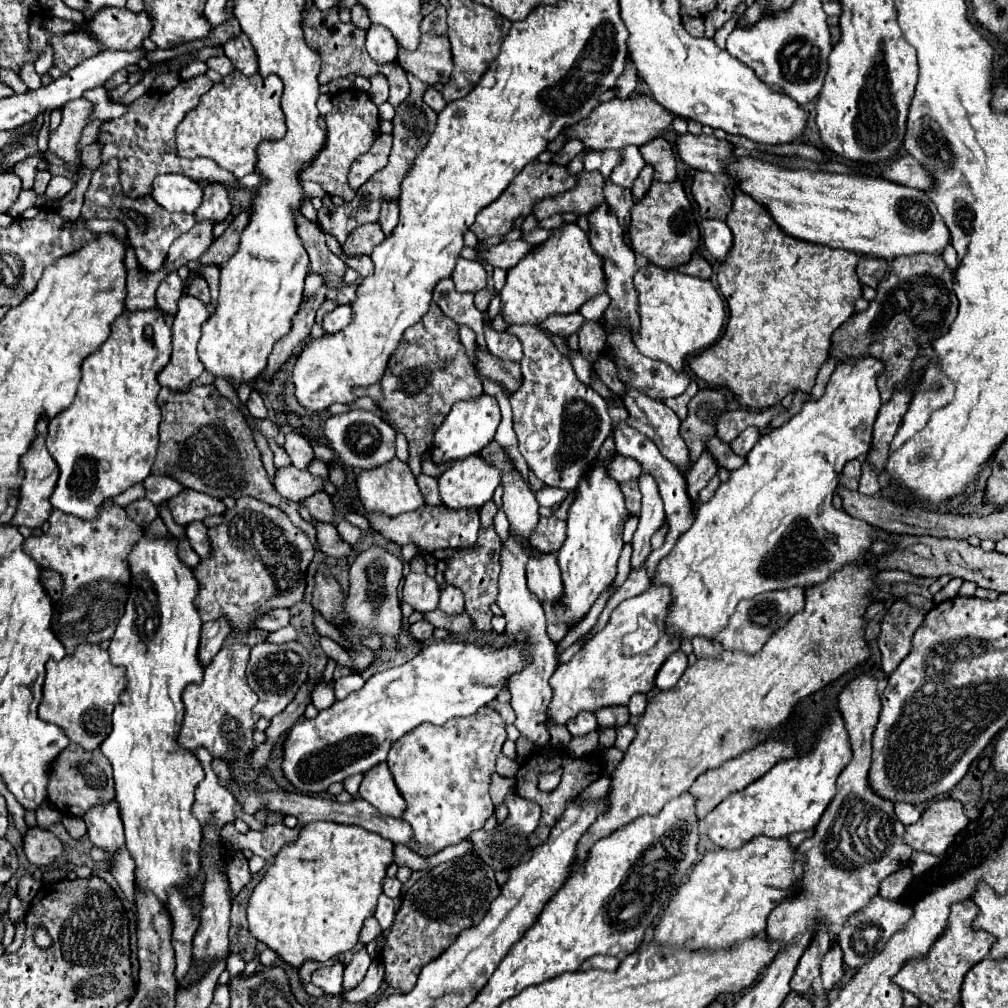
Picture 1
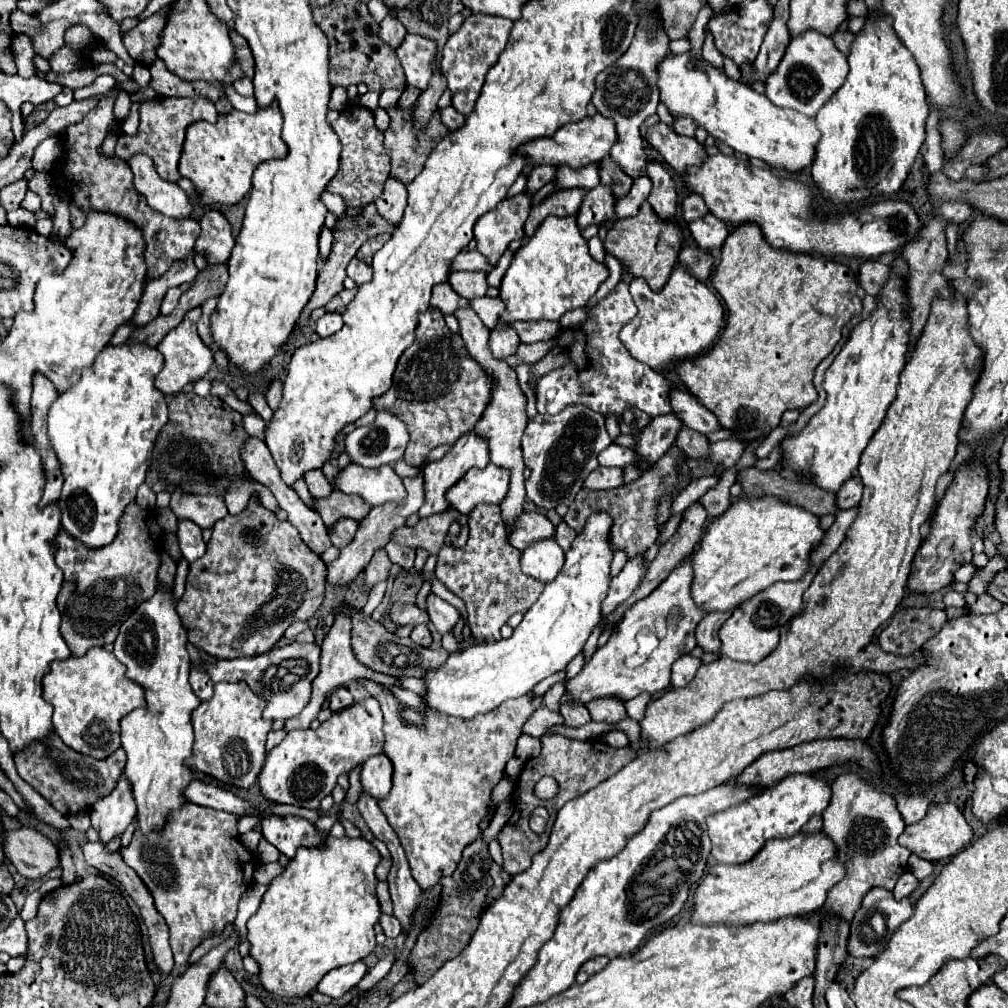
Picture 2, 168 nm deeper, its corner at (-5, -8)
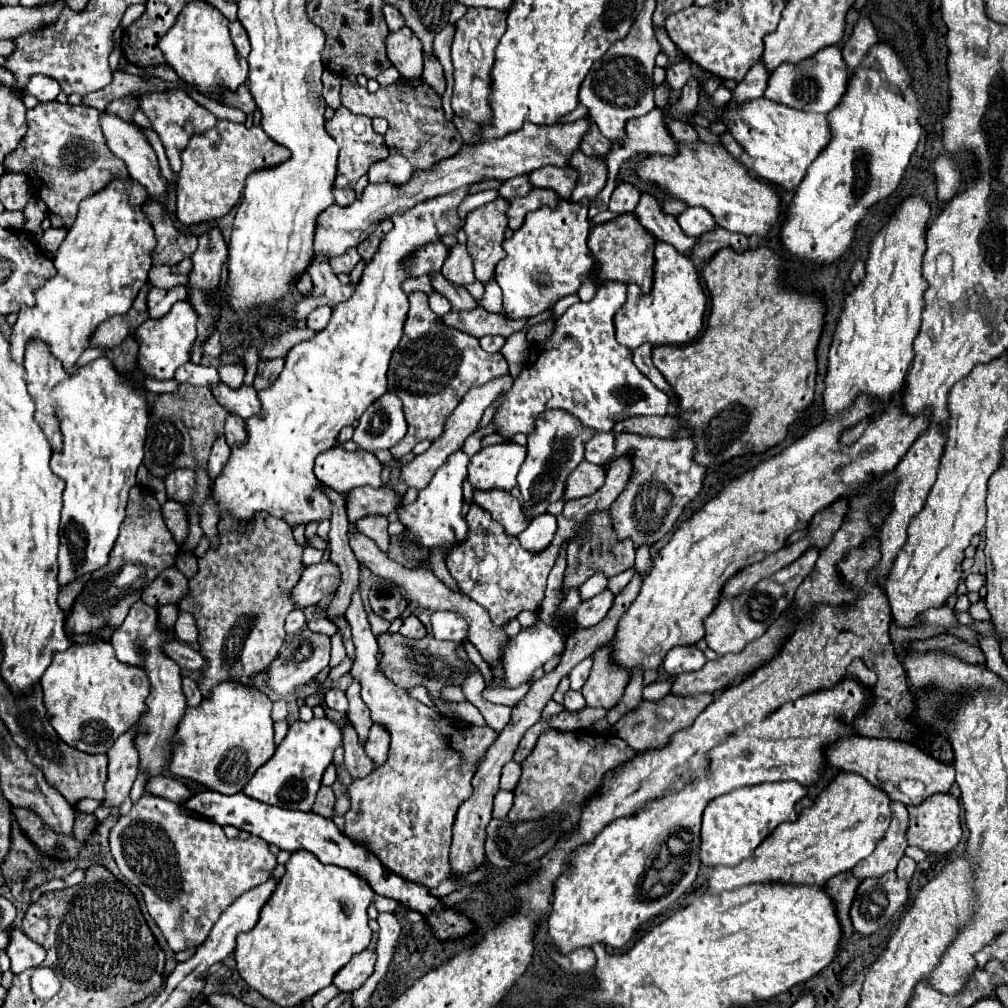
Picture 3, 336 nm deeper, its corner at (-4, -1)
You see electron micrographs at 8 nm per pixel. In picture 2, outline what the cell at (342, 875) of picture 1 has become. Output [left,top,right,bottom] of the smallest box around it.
[249,836,381,996]

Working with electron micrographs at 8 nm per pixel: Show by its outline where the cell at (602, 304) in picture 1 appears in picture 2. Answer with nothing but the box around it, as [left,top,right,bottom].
[559,308,589,330]

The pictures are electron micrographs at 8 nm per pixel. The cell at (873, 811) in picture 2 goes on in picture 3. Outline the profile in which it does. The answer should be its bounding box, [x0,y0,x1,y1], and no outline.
[852,801,908,879]

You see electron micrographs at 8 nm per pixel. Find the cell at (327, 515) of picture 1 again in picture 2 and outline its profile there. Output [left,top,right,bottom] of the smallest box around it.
[329,518,357,548]

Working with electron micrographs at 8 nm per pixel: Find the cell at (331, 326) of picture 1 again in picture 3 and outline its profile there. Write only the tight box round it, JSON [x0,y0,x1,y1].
[306,307,332,331]

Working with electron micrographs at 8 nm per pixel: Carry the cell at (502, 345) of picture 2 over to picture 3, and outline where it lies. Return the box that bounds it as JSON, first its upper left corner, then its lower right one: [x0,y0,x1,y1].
[480,337,506,353]

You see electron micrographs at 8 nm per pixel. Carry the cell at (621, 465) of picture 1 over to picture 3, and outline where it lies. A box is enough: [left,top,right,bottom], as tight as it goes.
[562,461,606,501]

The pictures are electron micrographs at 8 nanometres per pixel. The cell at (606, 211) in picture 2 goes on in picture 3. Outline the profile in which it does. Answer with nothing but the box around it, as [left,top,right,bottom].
[568,151,606,201]

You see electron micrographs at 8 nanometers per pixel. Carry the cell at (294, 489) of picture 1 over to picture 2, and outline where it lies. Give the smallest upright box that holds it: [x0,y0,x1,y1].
[313,490,371,526]

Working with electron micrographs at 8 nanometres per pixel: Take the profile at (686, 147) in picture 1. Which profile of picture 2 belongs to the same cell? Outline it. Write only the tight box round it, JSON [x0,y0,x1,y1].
[647,122,707,174]

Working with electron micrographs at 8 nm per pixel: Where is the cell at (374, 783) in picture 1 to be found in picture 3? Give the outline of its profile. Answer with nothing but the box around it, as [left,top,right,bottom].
[364,723,390,765]

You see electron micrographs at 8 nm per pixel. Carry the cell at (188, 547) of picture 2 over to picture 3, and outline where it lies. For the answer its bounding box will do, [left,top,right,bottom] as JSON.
[162,501,188,543]

